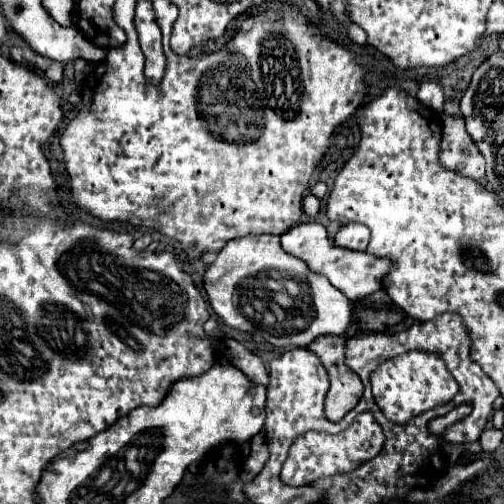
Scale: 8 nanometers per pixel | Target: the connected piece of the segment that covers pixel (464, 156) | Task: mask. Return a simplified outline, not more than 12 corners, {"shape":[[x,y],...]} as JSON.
{"shape":[[444,116],[440,162],[464,177],[485,176],[484,156],[460,118]]}

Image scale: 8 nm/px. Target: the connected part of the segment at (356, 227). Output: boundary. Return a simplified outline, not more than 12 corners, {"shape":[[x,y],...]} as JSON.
{"shape":[[346,224],[334,244],[348,250],[366,250],[370,232],[364,224]]}

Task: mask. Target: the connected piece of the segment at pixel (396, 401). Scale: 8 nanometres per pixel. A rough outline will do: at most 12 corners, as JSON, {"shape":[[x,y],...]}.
{"shape":[[423,350],[370,374],[384,416],[406,424],[450,402],[459,385]]}

